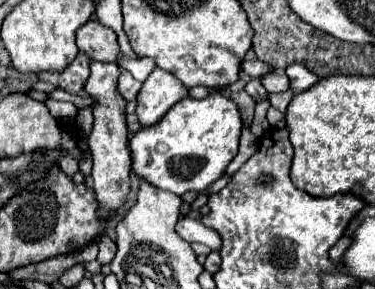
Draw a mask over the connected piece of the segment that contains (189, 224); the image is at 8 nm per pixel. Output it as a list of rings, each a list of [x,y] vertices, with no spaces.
[[[191,217],[179,219],[175,231],[177,231],[177,235],[179,235],[181,239],[185,239],[187,243],[197,241],[197,243],[203,243],[203,245],[211,247],[213,251],[219,251],[219,247],[221,247],[221,237],[219,237],[213,229],[205,227],[205,225],[203,225],[201,221],[197,221],[197,219],[191,219]]]

